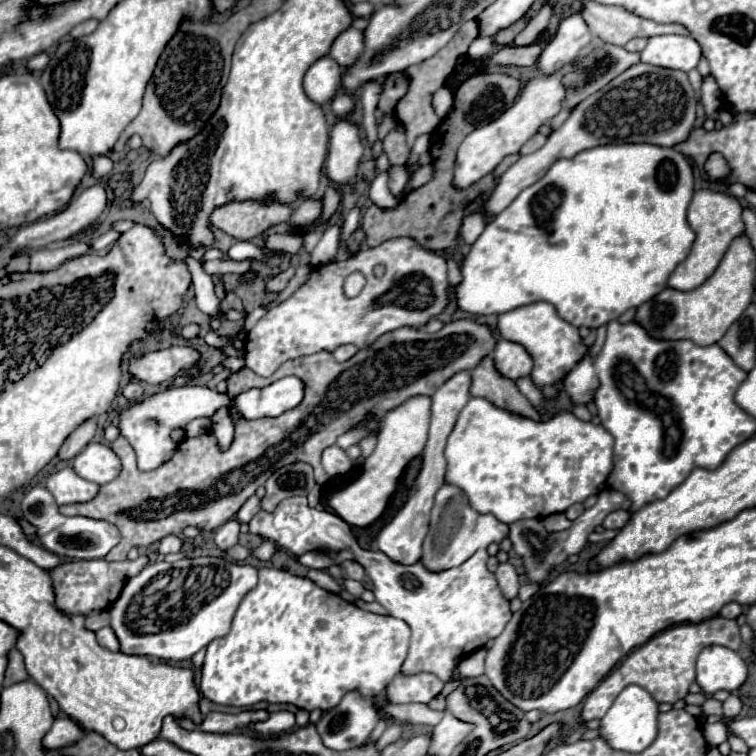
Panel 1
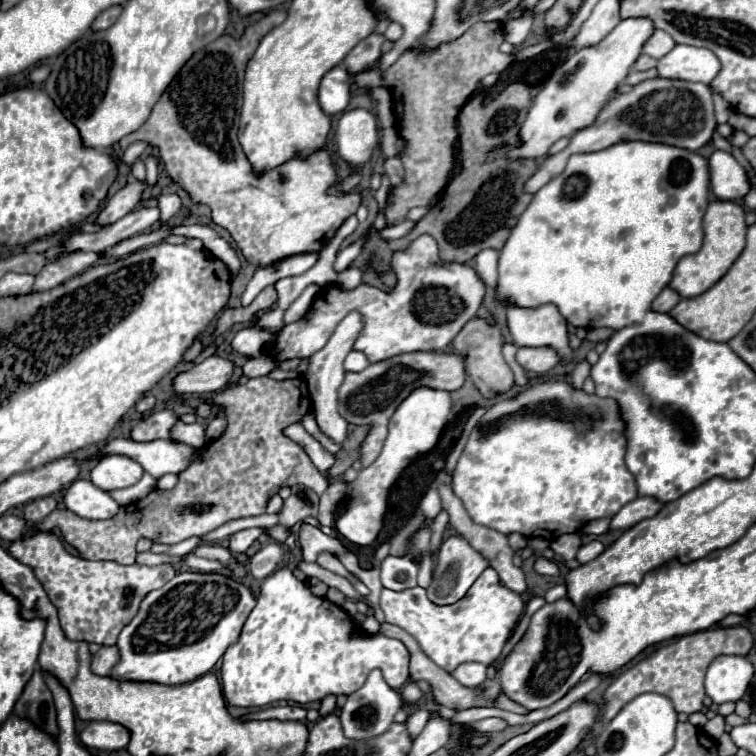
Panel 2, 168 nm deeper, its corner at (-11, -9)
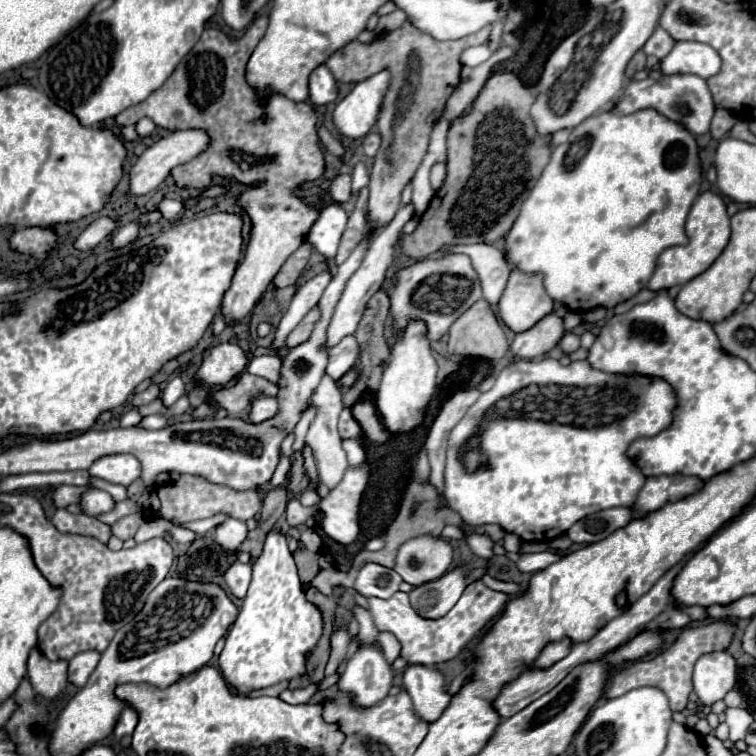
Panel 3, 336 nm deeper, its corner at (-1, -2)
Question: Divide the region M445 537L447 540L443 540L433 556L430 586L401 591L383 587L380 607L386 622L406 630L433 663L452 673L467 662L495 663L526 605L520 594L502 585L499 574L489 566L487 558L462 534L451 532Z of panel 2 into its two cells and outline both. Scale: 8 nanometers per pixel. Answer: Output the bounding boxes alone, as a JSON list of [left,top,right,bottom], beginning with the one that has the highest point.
[[427,532,489,605],[380,566,526,673]]

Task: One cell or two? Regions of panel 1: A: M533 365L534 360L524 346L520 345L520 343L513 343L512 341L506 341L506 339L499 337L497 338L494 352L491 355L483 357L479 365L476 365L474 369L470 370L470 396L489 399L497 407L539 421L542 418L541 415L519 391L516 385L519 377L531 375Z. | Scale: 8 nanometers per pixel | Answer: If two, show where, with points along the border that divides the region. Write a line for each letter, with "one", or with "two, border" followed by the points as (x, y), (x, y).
A: two, border (491, 355), (495, 368), (503, 376), (507, 376), (515, 382)

